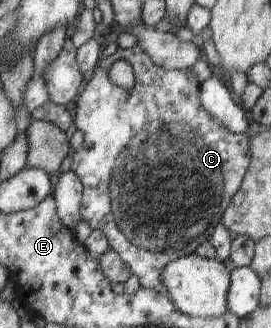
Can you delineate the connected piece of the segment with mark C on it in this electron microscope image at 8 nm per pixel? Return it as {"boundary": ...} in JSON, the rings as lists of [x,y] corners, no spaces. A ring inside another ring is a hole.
{"boundary":[[[137,43],[132,48],[119,48],[113,55],[100,59],[97,67],[93,70],[91,79],[81,89],[75,113],[75,127],[83,132],[84,141],[82,146],[73,153],[71,170],[81,180],[82,198],[80,219],[85,220],[93,230],[102,231],[107,238],[111,249],[132,269],[132,274],[137,275],[140,287],[152,289],[161,295],[167,296],[167,290],[162,282],[162,269],[172,261],[180,257],[195,254],[197,247],[210,239],[214,229],[222,223],[222,217],[231,203],[234,195],[239,191],[245,172],[250,164],[251,144],[248,132],[242,134],[231,133],[214,115],[211,115],[200,102],[200,83],[191,68],[180,70],[158,66],[150,55]],[[119,60],[128,61],[134,71],[134,84],[131,89],[119,87],[111,81],[109,70]]]}

